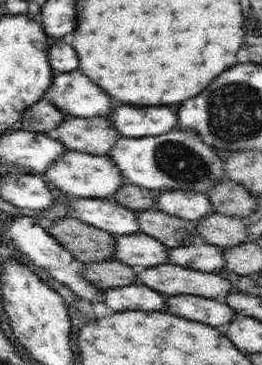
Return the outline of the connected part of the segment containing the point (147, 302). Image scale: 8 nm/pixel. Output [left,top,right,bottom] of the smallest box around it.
[104,285,166,311]

